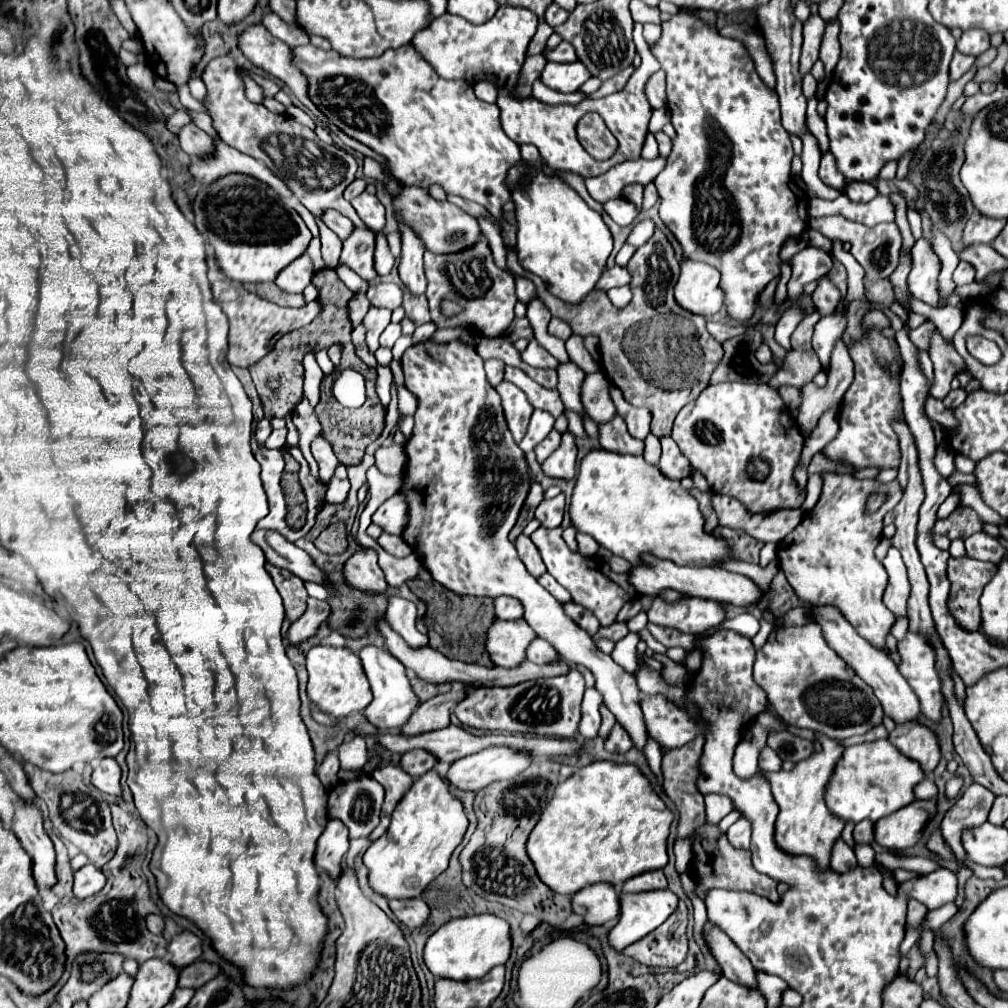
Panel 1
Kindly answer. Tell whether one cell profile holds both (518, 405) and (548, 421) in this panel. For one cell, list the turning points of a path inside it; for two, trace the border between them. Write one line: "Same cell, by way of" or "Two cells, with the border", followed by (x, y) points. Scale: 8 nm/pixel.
Two cells, with the border (519, 443), (522, 441), (522, 438), (524, 438), (524, 436), (526, 435), (532, 414), (534, 413), (535, 409)

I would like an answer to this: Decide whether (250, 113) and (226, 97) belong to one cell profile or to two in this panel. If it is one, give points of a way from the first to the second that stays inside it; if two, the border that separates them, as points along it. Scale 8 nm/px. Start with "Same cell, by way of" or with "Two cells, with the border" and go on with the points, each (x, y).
Same cell, by way of (239, 109)

